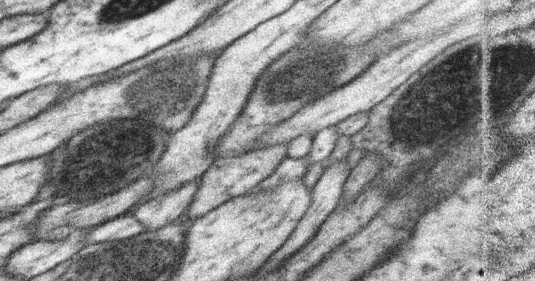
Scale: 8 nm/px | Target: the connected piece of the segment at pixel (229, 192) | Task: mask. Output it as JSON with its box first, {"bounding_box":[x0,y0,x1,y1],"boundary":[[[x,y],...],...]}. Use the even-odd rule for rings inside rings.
{"bounding_box":[183,144,287,220],"boundary":[[[276,144],[263,149],[249,150],[238,156],[223,158],[217,156],[209,166],[209,169],[202,175],[198,189],[193,195],[192,201],[188,204],[183,217],[195,220],[205,216],[220,204],[231,198],[237,198],[249,193],[263,179],[268,178],[277,170],[277,165],[287,157],[287,144]]]}

